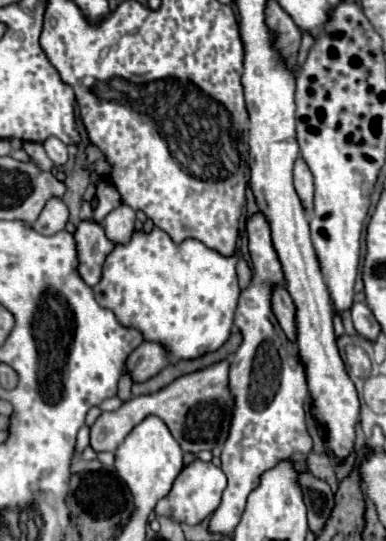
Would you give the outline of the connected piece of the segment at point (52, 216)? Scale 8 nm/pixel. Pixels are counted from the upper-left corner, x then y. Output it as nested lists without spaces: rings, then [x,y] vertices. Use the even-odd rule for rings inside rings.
[[[52,198],[48,200],[48,204],[44,206],[42,214],[38,216],[38,220],[32,224],[34,230],[38,230],[40,234],[56,234],[60,230],[64,230],[68,222],[68,208],[60,198]]]

